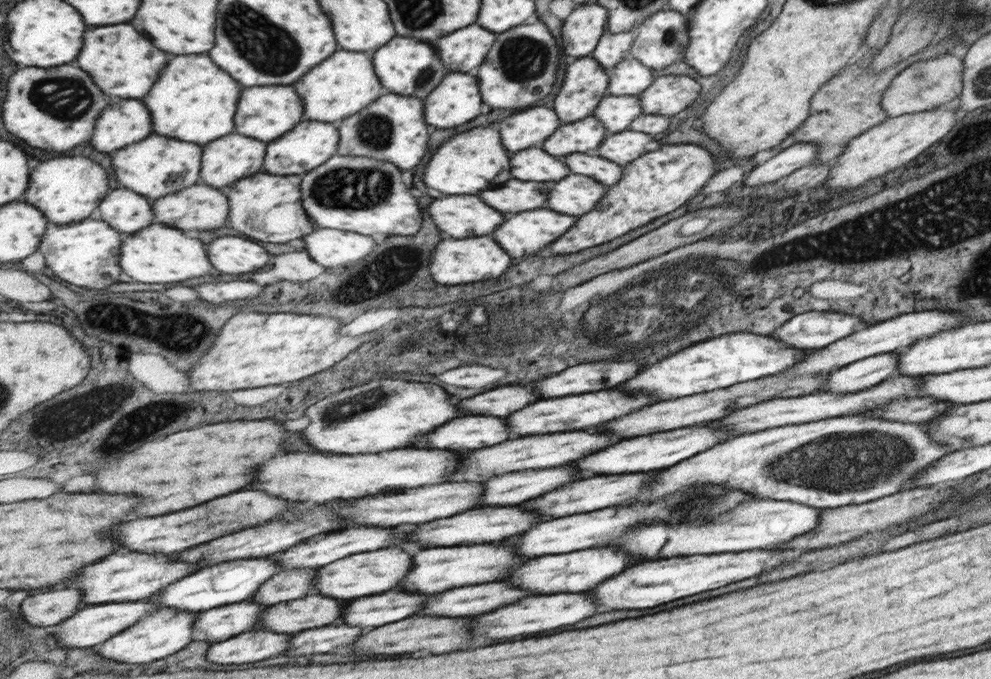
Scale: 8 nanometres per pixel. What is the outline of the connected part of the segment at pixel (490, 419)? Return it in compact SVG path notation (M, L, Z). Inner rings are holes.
M464 416L444 424L438 432L430 432L414 440L414 448L440 448L440 450L476 450L500 444L514 434L508 432L504 420L496 416Z

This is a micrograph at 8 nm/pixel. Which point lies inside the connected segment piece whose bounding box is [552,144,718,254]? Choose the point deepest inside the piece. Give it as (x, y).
(659, 182)

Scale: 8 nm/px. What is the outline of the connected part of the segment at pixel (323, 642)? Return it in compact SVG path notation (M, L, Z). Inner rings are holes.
M326 626L326 628L316 628L316 630L308 630L308 632L300 632L292 638L292 646L288 650L290 656L310 656L310 654L330 654L336 648L346 648L350 646L360 634L364 634L366 630L360 630L356 626Z

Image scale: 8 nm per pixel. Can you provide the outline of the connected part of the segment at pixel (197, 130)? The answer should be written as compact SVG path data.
M176 56L174 64L166 68L166 76L158 80L154 96L146 102L154 112L158 134L196 144L210 144L236 130L236 114L242 92L242 84L222 70L210 56Z

